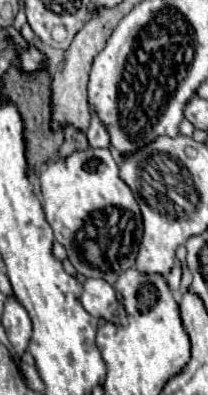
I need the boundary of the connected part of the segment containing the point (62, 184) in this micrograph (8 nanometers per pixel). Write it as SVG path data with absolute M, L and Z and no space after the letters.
M85 149L77 151L67 159L49 161L41 173L43 211L51 225L55 239L67 249L67 257L73 267L85 277L97 277L115 285L117 277L135 265L139 243L143 237L143 219L135 195L129 185L119 177L119 167L109 149Z

